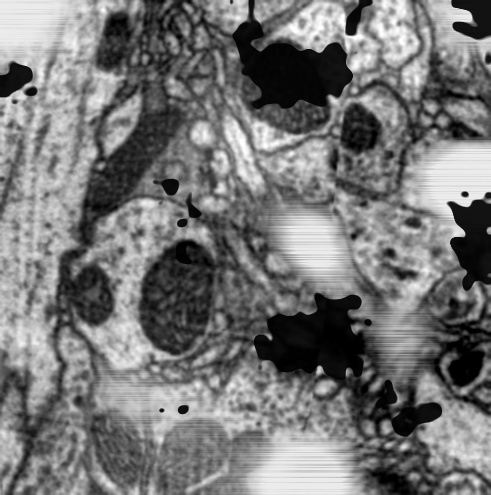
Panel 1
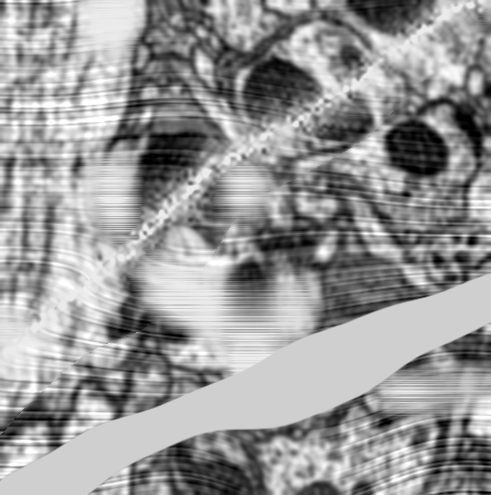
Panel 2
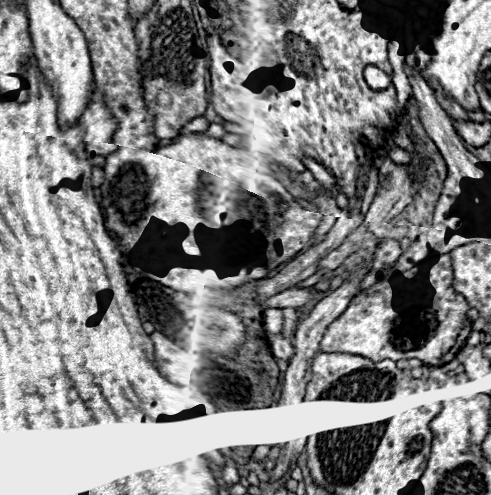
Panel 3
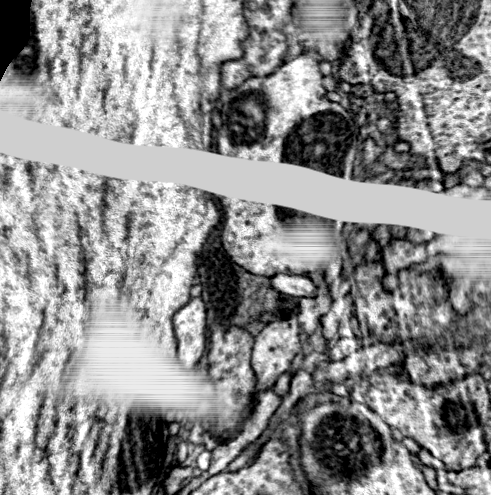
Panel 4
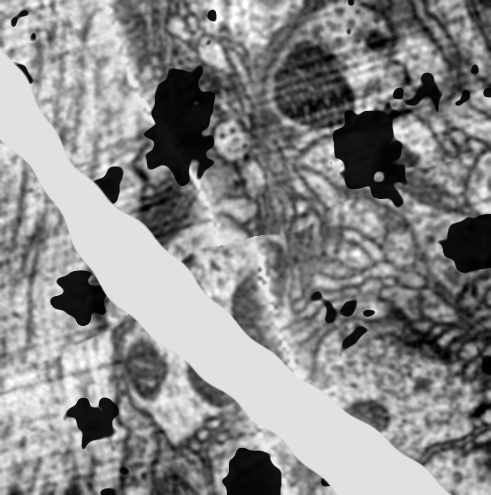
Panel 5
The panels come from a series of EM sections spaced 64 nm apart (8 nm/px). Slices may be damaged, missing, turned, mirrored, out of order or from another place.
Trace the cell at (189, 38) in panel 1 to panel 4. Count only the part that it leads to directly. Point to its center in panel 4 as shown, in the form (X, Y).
(179, 477)

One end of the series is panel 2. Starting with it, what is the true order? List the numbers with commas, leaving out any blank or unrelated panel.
2, 3, 1, 5, 4

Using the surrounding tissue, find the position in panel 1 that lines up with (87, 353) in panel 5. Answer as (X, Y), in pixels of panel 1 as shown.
(34, 282)

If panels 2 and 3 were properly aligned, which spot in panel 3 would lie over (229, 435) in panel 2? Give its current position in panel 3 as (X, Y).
(192, 116)

